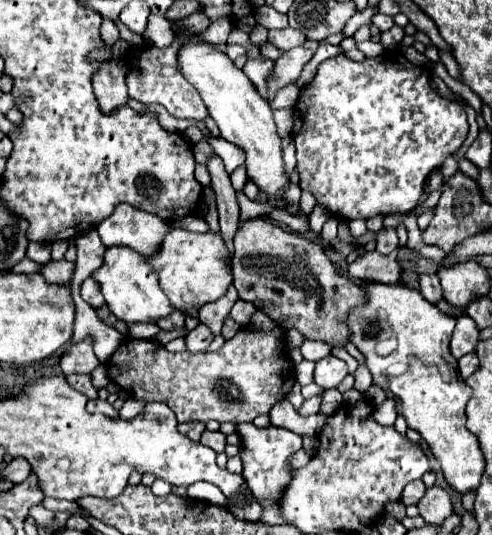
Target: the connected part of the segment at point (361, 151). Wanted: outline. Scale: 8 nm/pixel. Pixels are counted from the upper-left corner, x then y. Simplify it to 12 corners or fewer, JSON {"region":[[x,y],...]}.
{"region":[[396,51],[320,63],[300,189],[336,219],[410,213],[466,111]]}

